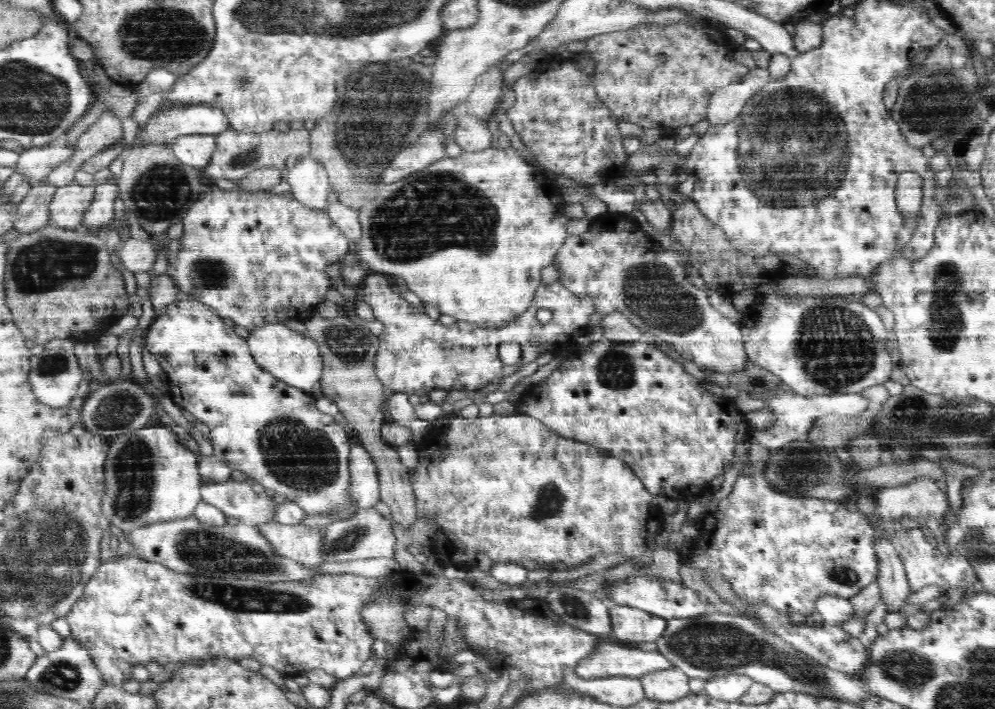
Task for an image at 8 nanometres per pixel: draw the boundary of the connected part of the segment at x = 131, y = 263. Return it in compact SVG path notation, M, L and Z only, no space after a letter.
M130 237L119 244L119 249L114 253L117 253L125 268L133 273L150 272L156 262L158 248L159 246L154 242L146 242L142 241L142 239Z

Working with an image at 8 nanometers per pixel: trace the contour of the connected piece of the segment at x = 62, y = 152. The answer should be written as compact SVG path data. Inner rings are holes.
M64 136L54 143L41 147L30 147L19 153L15 172L24 175L32 187L39 185L48 174L75 153L75 144L68 144Z

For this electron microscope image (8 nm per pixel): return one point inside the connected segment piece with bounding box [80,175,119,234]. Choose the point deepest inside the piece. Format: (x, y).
(100, 212)

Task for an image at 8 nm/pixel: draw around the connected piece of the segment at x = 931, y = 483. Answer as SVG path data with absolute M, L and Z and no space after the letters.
M916 478L910 484L882 488L876 494L875 514L882 519L882 524L889 527L895 521L900 521L905 516L914 519L917 523L929 528L935 535L940 531L940 525L949 512L946 492L938 488L938 480L935 478Z

